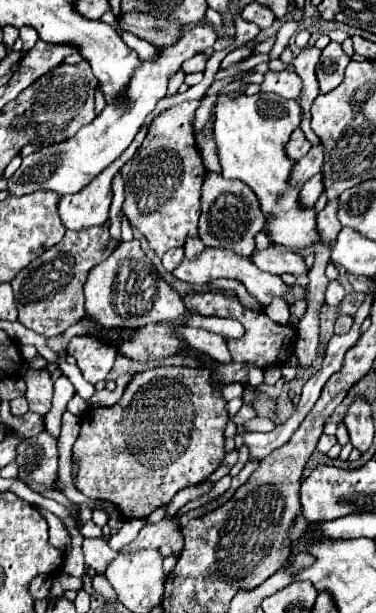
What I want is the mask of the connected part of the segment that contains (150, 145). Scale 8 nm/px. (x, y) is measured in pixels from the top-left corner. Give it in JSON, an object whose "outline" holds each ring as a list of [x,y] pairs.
{"outline":[[[184,101],[160,113],[134,157],[120,169],[126,185],[122,211],[128,221],[144,233],[158,257],[168,249],[182,247],[186,237],[198,235],[200,187],[206,175],[192,127],[198,107],[200,101]]]}

